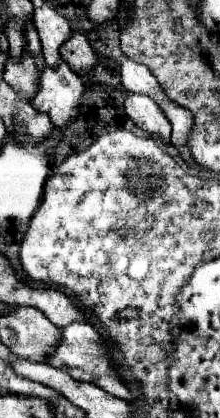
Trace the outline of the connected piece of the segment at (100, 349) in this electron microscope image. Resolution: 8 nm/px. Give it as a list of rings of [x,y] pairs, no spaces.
[[[70,323],[68,327],[62,329],[62,339],[60,339],[60,345],[58,349],[48,357],[48,363],[56,369],[62,369],[66,371],[70,377],[78,379],[78,381],[86,381],[86,383],[94,383],[98,385],[100,389],[104,389],[106,393],[114,395],[114,397],[120,397],[120,399],[126,399],[126,401],[132,401],[132,393],[130,389],[122,383],[122,377],[118,375],[116,367],[114,367],[114,361],[100,337],[100,333],[88,325],[88,323]]]

